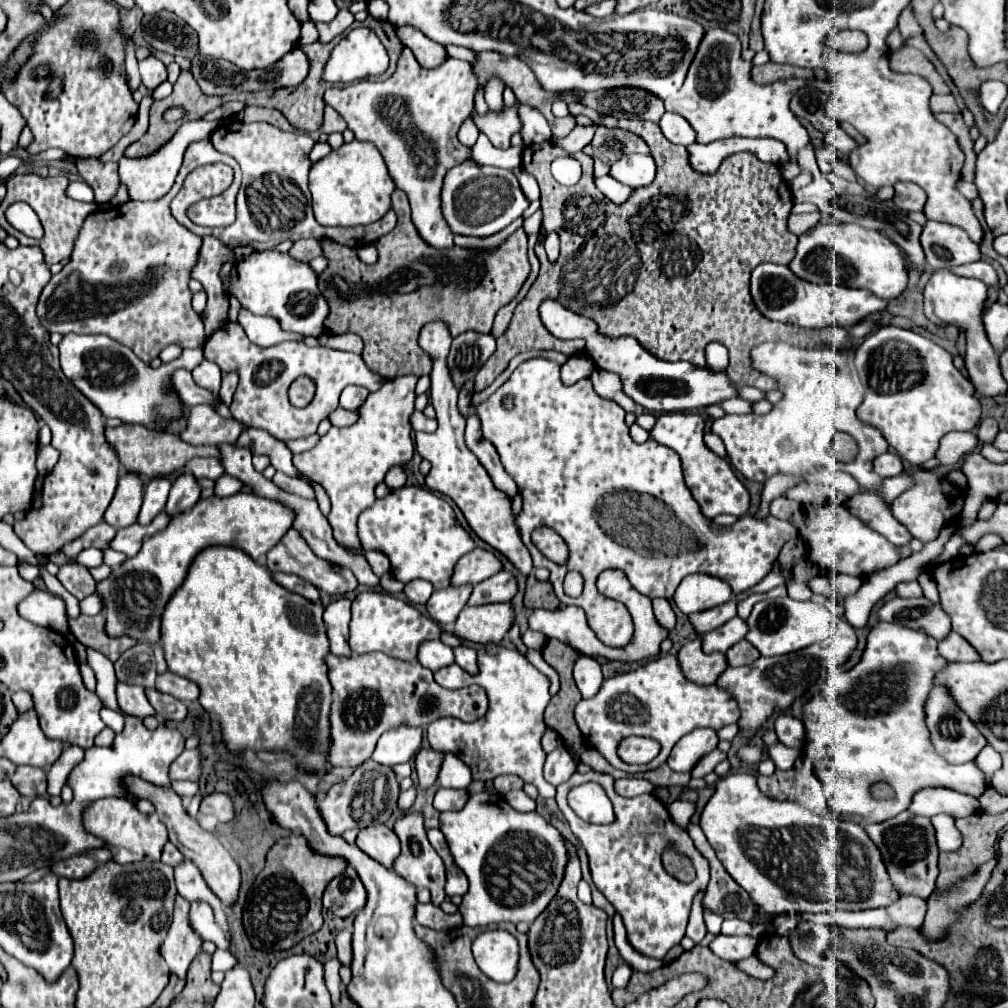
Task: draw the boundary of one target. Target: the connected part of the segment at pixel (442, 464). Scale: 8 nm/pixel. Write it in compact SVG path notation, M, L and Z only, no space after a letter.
M429 323L423 327L419 345L433 357L433 371L431 371L431 405L437 411L437 423L439 429L435 433L417 433L417 451L423 459L431 463L431 471L425 477L425 485L431 491L443 493L451 497L457 507L463 511L467 523L471 529L487 541L491 547L499 549L521 573L529 573L533 569L531 565L531 555L527 547L523 545L517 527L515 527L515 517L511 513L511 499L493 487L491 477L475 459L475 455L467 449L465 439L463 439L463 427L461 427L461 413L457 409L457 398L459 390L455 389L451 375L447 371L447 353L451 345L451 337L447 331L445 323Z

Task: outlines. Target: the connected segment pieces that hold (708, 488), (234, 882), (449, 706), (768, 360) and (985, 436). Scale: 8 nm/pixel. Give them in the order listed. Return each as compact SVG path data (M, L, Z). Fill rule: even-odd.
M663 413L659 415L655 429L651 431L651 439L679 453L685 483L691 489L695 501L701 505L701 511L707 519L713 519L721 513L729 513L735 517L747 515L751 501L747 487L737 479L737 475L733 473L731 465L725 459L717 457L709 447L705 447L703 433L705 421L699 413Z
M127 777L125 783L127 783L125 787L131 789L131 793L133 793L135 797L139 797L139 799L149 799L149 801L155 805L161 823L165 823L165 827L167 827L167 831L169 831L169 841L171 841L185 857L193 859L193 863L199 867L203 879L207 881L209 889L211 889L227 907L235 905L237 899L239 899L241 875L239 875L237 863L231 859L231 853L219 843L219 839L217 839L213 833L205 831L205 829L197 823L195 817L189 817L189 815L187 815L187 811L185 811L183 805L181 805L181 797L175 795L173 789L169 789L169 787L153 787L151 783L145 783L145 781L139 779L139 777L131 777L131 779Z
M371 651L367 655L351 657L337 657L329 653L325 663L329 667L329 681L333 687L331 747L327 751L329 767L359 767L371 757L381 733L399 727L401 723L427 727L445 715L461 721L475 721L487 713L487 693L483 693L483 687L471 685L447 691L435 683L433 671L417 661L407 663Z
M763 343L751 353L753 365L775 377L783 387L783 401L767 415L725 415L715 419L711 431L725 441L731 465L747 479L765 483L769 477L783 473L803 479L821 467L837 469L853 475L859 487L879 491L883 477L873 471L873 459L887 451L883 435L857 419L855 409L863 401L863 385L855 369L847 363L845 353L831 347L799 349L787 343ZM791 393L791 395L789 395ZM837 431L849 433L857 445L859 455L851 463L839 463L833 457L833 437Z
M983 419L979 423L979 429L977 429L977 437L981 439L981 443L993 443L995 441L995 435L999 433L997 429L997 421L995 419Z

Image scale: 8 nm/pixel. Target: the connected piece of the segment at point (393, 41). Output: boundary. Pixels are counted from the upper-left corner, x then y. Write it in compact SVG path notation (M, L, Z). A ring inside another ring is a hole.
M367 17L367 19L363 21L363 25L375 31L375 35L379 37L379 41L383 43L383 47L385 47L387 53L389 53L389 67L387 67L387 69L393 69L393 71L395 71L397 57L399 57L401 51L403 51L403 43L399 41L399 37L397 37L397 33L395 33L395 27L393 27L389 21L377 21L377 19L373 19L373 17Z

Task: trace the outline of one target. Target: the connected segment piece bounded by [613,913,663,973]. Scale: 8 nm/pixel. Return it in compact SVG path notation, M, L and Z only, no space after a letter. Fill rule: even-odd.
M615 913L613 917L613 929L615 929L615 945L621 953L621 957L635 969L635 971L655 971L659 967L663 967L663 961L661 959L651 959L639 951L635 951L631 947L631 943L627 941L627 933L625 933L625 925L623 925L623 919L619 913Z

